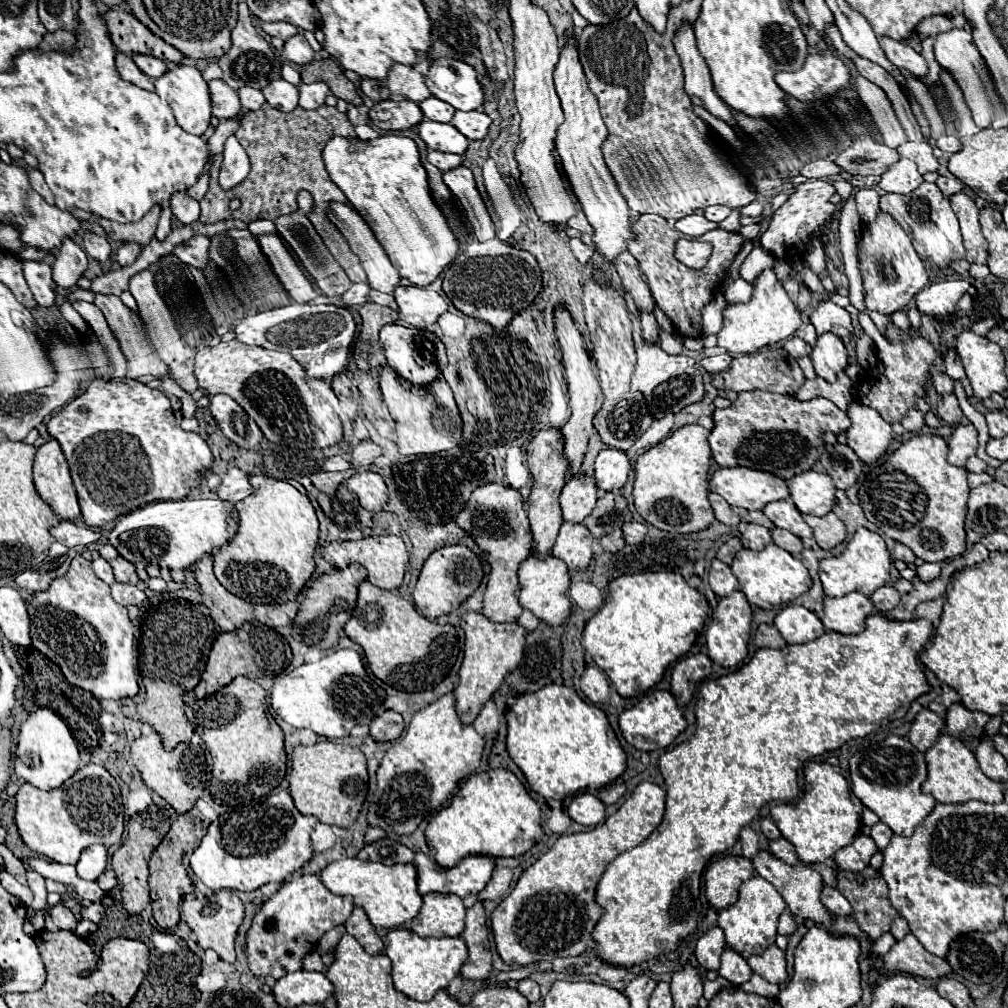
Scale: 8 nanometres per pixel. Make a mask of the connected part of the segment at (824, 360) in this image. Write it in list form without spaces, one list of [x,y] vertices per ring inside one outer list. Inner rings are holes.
[[[822,334],[818,336],[810,358],[820,378],[824,378],[826,382],[836,382],[838,372],[842,372],[848,364],[848,350],[838,336]]]

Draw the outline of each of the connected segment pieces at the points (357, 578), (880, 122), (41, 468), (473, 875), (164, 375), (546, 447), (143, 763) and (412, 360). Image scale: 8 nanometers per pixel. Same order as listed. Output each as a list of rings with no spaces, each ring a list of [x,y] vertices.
[[[352,562],[344,570],[334,570],[332,574],[322,574],[306,592],[304,602],[300,604],[298,616],[294,620],[296,632],[302,636],[302,640],[308,646],[316,646],[320,650],[330,650],[338,644],[338,634],[344,628],[344,624],[350,620],[352,610],[356,608],[356,594],[358,584],[366,578],[366,568]]]
[[[858,76],[854,84],[856,84],[860,100],[866,104],[868,112],[872,114],[872,120],[878,126],[884,144],[890,148],[898,148],[900,144],[904,144],[906,134],[894,114],[894,108],[890,106],[890,100],[886,98],[886,94],[882,94],[882,88],[874,86],[870,80],[862,76]]]
[[[52,438],[42,444],[34,460],[34,486],[48,506],[64,520],[78,520],[80,506],[60,444]]]
[[[416,852],[416,872],[418,872],[418,892],[442,892],[442,894],[456,894],[460,898],[468,894],[478,894],[490,882],[494,872],[494,860],[488,856],[466,856],[460,860],[458,866],[438,872],[436,862]]]
[[[98,294],[98,296],[94,298],[94,304],[104,312],[106,320],[108,320],[108,326],[112,328],[114,336],[116,336],[118,342],[120,342],[120,348],[122,348],[126,360],[128,360],[128,374],[126,374],[126,376],[128,376],[128,378],[134,378],[134,380],[140,378],[140,376],[144,376],[144,374],[152,374],[152,376],[160,378],[160,380],[162,380],[162,390],[164,390],[164,392],[170,392],[170,394],[174,394],[174,396],[178,396],[178,398],[182,398],[182,414],[184,414],[186,418],[192,418],[192,416],[196,414],[196,400],[194,400],[188,392],[184,392],[172,378],[168,378],[168,366],[166,366],[154,352],[150,352],[150,342],[148,342],[148,338],[146,338],[146,332],[142,330],[142,324],[140,324],[140,318],[136,316],[136,312],[132,312],[128,306],[124,306],[118,296]]]
[[[546,428],[540,430],[532,442],[528,444],[528,466],[532,470],[534,476],[534,488],[530,492],[530,498],[526,502],[526,512],[528,512],[528,520],[530,520],[530,530],[532,530],[532,552],[538,558],[546,558],[556,542],[558,530],[562,526],[562,512],[560,512],[560,504],[558,504],[558,496],[562,486],[566,484],[564,476],[566,476],[566,458],[562,454],[562,434],[556,428]]]
[[[152,732],[132,742],[132,762],[140,770],[144,784],[152,788],[156,794],[160,794],[178,814],[186,814],[204,792],[206,760],[204,760],[202,746],[178,744],[174,750],[168,752],[160,744],[160,736]]]
[[[388,324],[380,330],[380,342],[384,346],[384,354],[388,366],[396,370],[404,380],[410,384],[430,384],[440,376],[440,370],[446,366],[446,352],[440,338],[428,330],[420,328],[406,328],[398,324]]]

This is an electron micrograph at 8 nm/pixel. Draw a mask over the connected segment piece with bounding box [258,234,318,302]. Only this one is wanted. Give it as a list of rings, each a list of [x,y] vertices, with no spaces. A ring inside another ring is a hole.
[[[266,234],[258,238],[258,244],[290,298],[296,302],[312,302],[318,292],[314,284],[306,278],[296,258],[286,248],[282,238],[278,234]]]

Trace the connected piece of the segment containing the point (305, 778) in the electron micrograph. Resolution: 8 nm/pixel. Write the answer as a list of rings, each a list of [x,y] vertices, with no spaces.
[[[330,740],[314,746],[296,746],[292,752],[290,770],[290,794],[302,814],[316,816],[324,824],[336,824],[348,828],[354,824],[368,786],[366,758],[358,748],[334,744]]]

